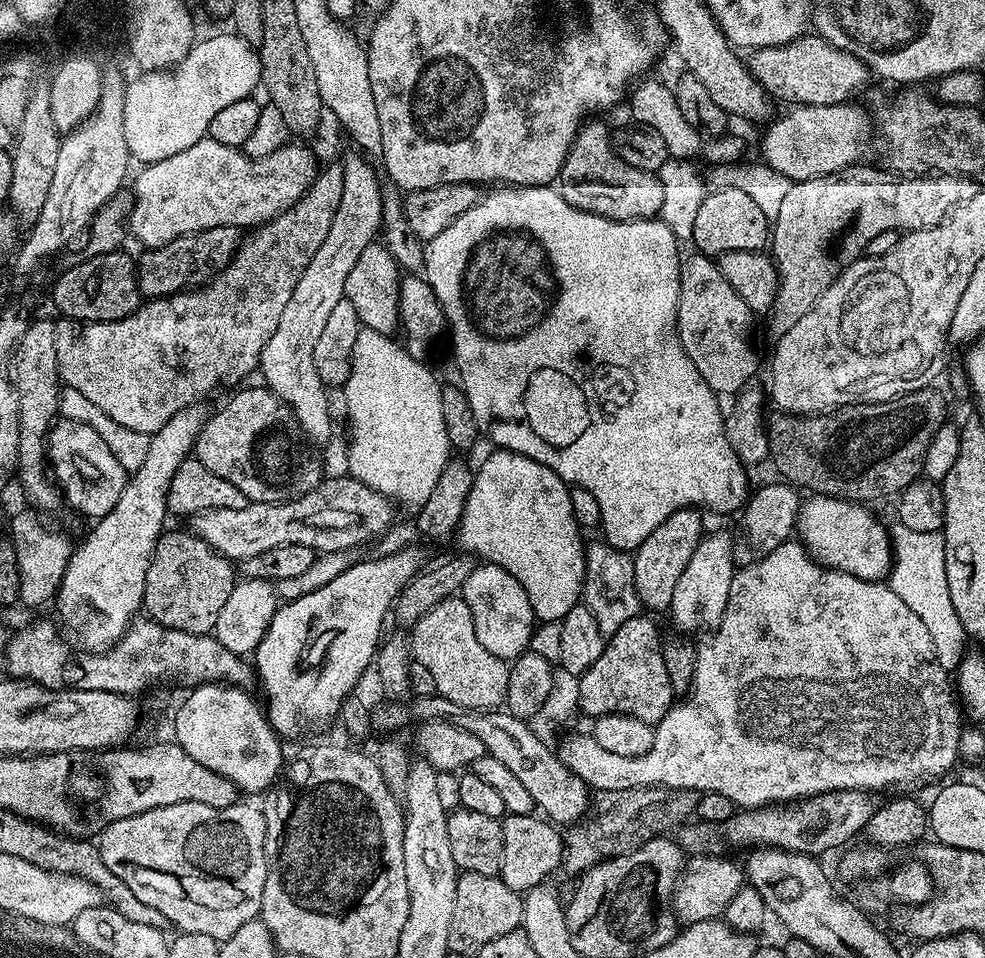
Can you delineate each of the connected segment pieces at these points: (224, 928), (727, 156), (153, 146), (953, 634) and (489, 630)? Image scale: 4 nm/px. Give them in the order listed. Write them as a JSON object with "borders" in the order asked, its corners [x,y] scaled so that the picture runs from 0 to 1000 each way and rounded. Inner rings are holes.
{"borders":[[[[181,837],[177,841],[160,841],[148,846],[144,850],[136,850],[132,854],[124,854],[114,860],[109,860],[101,870],[99,884],[108,908],[112,908],[112,912],[120,912],[120,916],[124,916],[124,921],[128,921],[128,925],[132,925],[132,929],[136,929],[136,933],[140,933],[140,938],[148,942],[148,946],[156,946],[156,950],[169,954],[172,966],[176,970],[179,969],[183,973],[192,973],[193,975],[213,975],[213,979],[217,979],[220,983],[226,983],[234,979],[234,975],[238,975],[238,971],[242,971],[242,967],[247,967],[264,955],[266,929],[270,925],[270,912],[272,911],[272,897],[268,886],[271,861],[271,851],[265,844],[263,848],[256,839],[241,837],[238,841],[218,843],[209,841],[205,837]]],[[[654,81],[641,93],[640,105],[642,104],[642,121],[647,130],[653,132],[657,137],[666,138],[672,148],[676,148],[676,157],[679,164],[702,168],[705,163],[714,157],[715,163],[720,167],[720,172],[746,171],[752,166],[755,159],[755,150],[744,140],[736,140],[730,144],[720,145],[717,149],[716,143],[711,141],[696,123],[692,123],[692,115],[688,115],[688,106],[684,103],[684,96],[681,91],[669,88],[666,84]]],[[[215,38],[212,42],[200,41],[189,56],[189,61],[180,67],[177,73],[164,75],[146,75],[139,84],[131,82],[127,94],[127,134],[128,149],[135,168],[143,171],[155,171],[181,161],[184,157],[193,157],[197,148],[208,145],[211,133],[217,121],[229,111],[243,104],[253,103],[256,95],[265,91],[264,55],[245,38]]],[[[910,545],[905,548],[906,562],[906,595],[904,613],[932,645],[944,662],[944,670],[948,670],[948,683],[952,691],[963,704],[970,703],[981,684],[981,665],[977,649],[973,649],[973,640],[969,637],[969,628],[964,628],[964,612],[960,612],[960,570],[957,554],[936,557],[936,553],[924,553],[924,549],[916,549]]],[[[494,587],[480,592],[471,609],[469,624],[473,633],[477,633],[477,641],[481,644],[485,670],[489,670],[489,674],[493,674],[497,683],[519,691],[537,680],[540,654],[545,654],[546,648],[538,633],[538,624],[534,624],[534,616],[530,616],[522,599]]]]}

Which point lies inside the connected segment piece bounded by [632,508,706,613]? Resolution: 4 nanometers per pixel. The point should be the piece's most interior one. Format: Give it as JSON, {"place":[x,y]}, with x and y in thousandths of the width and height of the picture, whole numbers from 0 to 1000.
{"place":[668,588]}

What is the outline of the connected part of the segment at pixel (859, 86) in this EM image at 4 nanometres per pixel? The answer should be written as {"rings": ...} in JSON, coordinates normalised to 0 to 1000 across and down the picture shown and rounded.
{"rings":[[[817,35],[811,42],[786,48],[770,50],[758,59],[757,70],[765,82],[776,91],[785,105],[800,109],[796,111],[843,111],[862,108],[881,88],[881,68],[867,56],[851,52],[830,37]]]}

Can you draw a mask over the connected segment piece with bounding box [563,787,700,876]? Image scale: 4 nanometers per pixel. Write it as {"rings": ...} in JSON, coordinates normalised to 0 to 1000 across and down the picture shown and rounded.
{"rings":[[[668,822],[608,828],[596,856],[578,861],[572,872],[572,905],[588,914],[604,902],[634,894],[667,873],[693,863],[706,851],[710,832],[708,827]]]}

